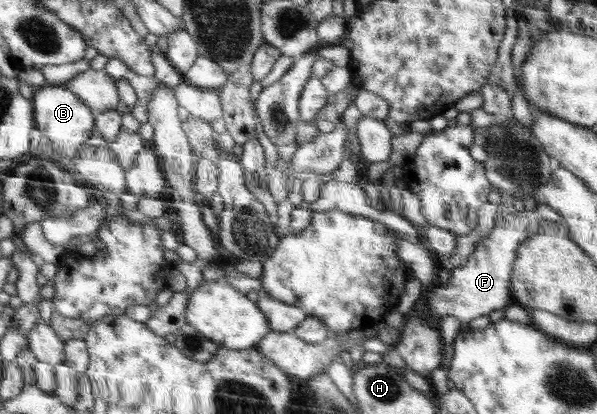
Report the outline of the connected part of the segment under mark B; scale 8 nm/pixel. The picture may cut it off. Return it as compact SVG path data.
M44 85L39 90L30 94L32 96L33 105L35 106L37 129L43 131L49 139L53 139L53 143L58 145L58 150L63 156L68 158L75 157L81 153L81 150L86 145L86 141L91 137L94 131L94 117L92 109L85 105L84 102L76 96L76 93L70 89L63 87L63 85Z

